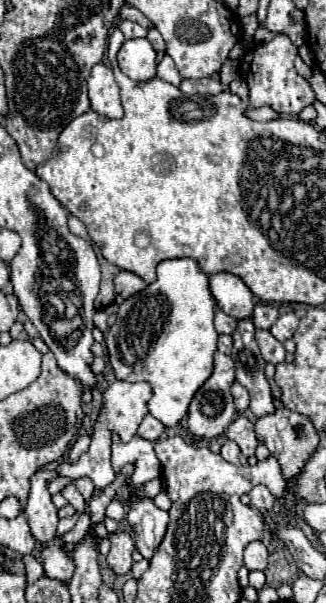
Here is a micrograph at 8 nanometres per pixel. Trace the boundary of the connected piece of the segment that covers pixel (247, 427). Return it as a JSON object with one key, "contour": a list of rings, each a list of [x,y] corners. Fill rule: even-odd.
{"contour":[[[239,415],[231,425],[229,429],[225,431],[227,439],[235,441],[241,449],[241,453],[245,457],[253,457],[255,455],[255,447],[257,447],[257,437],[255,437],[255,427],[253,427],[253,421],[249,421],[245,415]]]}

